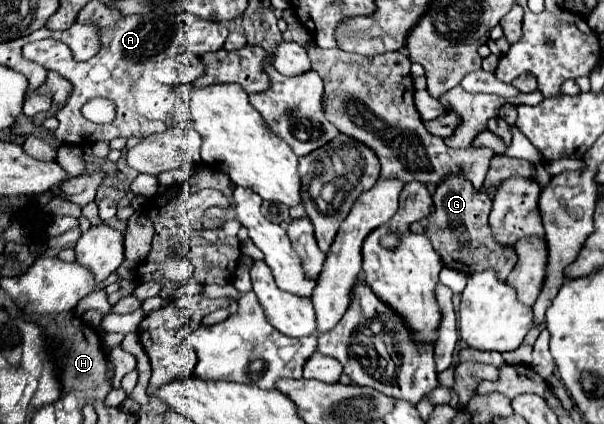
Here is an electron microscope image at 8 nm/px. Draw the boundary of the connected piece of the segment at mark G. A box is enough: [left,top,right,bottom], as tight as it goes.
[410,175,516,279]

